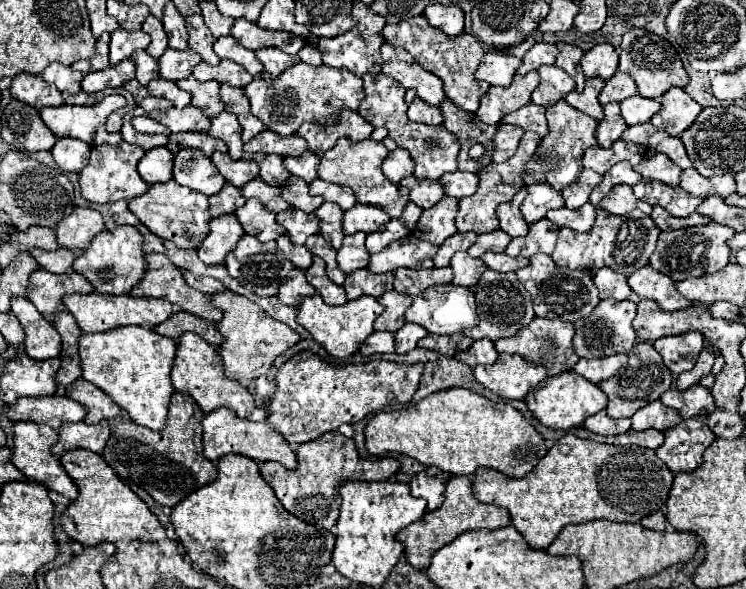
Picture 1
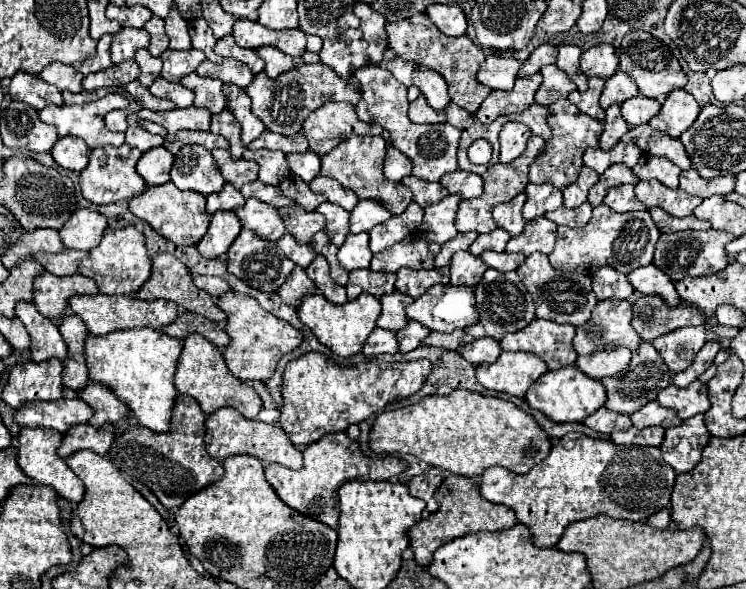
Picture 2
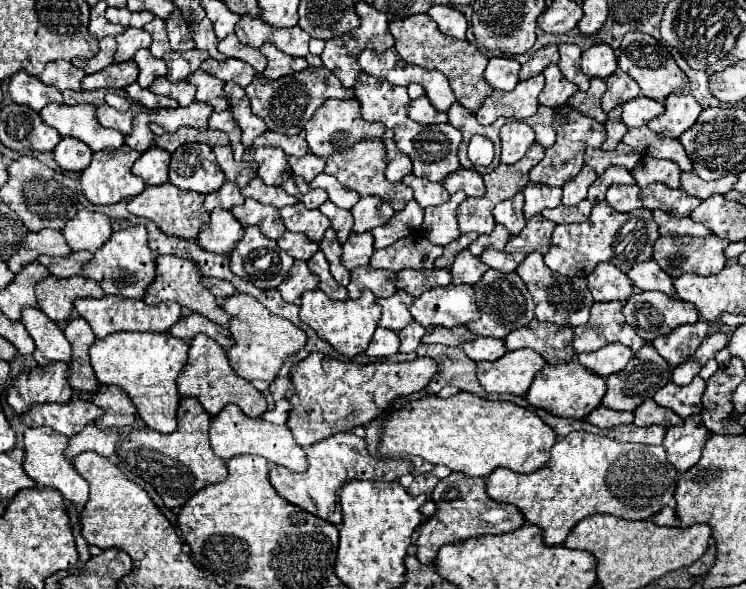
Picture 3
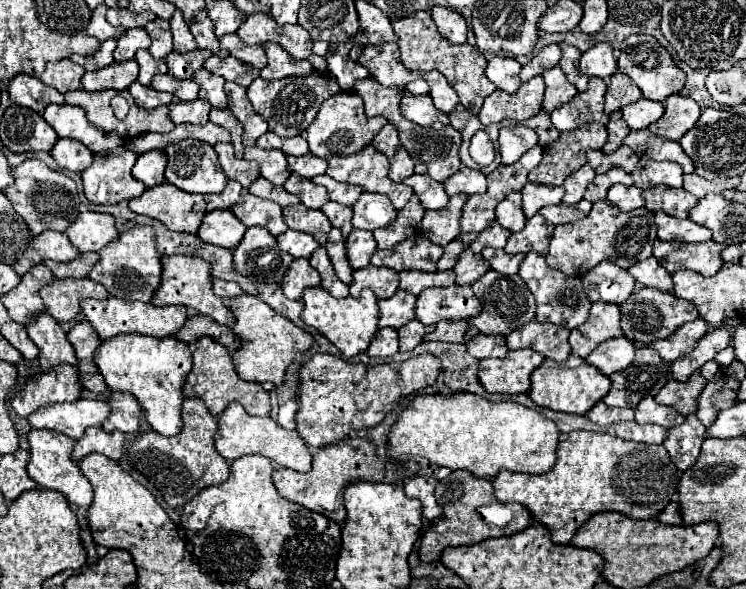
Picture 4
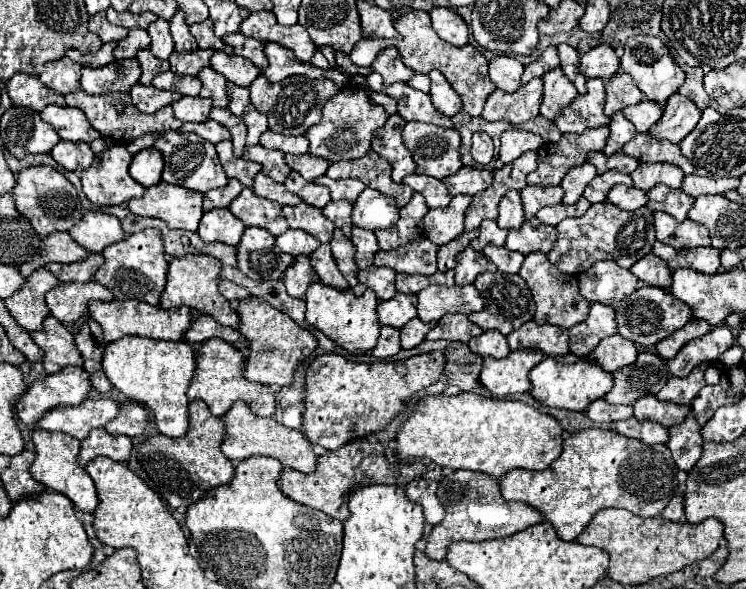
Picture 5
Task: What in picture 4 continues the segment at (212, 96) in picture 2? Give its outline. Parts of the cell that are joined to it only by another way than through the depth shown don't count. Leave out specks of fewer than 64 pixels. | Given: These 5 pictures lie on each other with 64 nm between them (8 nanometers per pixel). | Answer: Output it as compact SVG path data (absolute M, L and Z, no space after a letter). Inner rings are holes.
M200 68L198 72L194 72L192 80L200 86L200 92L198 92L198 98L202 100L208 100L214 108L228 108L228 98L226 98L226 92L224 92L224 80L210 74L206 68Z

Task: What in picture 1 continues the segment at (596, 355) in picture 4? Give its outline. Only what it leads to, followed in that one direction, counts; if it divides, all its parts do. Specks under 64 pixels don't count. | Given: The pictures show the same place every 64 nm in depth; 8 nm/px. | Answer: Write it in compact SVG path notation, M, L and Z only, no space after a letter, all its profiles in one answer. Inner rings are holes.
M614 354L614 356L598 358L598 360L584 360L582 358L572 370L578 372L580 376L584 376L588 382L598 384L600 380L614 376L626 364L626 360L628 360L626 354Z

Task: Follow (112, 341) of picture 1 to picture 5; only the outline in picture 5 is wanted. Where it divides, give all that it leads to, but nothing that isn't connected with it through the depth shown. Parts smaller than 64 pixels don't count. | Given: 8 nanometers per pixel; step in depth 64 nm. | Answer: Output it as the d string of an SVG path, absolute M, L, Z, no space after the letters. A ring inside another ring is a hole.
M124 336L106 344L102 356L102 370L116 390L124 396L138 400L154 420L160 434L178 438L188 428L188 396L186 390L196 370L192 346L184 340L154 340L142 336Z

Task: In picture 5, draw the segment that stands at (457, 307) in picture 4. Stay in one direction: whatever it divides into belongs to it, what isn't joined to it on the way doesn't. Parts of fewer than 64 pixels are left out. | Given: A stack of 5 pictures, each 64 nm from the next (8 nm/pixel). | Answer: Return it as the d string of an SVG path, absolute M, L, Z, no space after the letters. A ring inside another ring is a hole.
M428 286L418 294L418 318L438 322L444 314L472 314L484 308L478 290L470 286Z

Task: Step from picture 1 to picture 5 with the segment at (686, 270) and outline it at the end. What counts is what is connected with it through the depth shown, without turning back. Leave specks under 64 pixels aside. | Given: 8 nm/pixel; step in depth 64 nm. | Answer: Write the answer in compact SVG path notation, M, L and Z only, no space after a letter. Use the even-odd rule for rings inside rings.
M656 242L654 244L654 254L662 258L670 270L676 268L692 268L698 272L704 272L708 276L716 274L720 270L720 250L712 246L700 246L700 248L686 248L686 250L676 250L668 244Z

